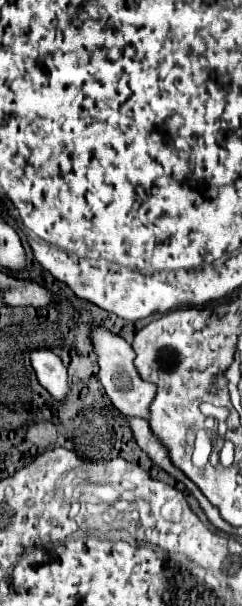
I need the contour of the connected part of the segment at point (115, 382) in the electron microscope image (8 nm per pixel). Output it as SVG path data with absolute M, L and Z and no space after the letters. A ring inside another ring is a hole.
M103 323L99 325L93 325L91 327L91 333L89 333L89 339L91 339L91 345L93 345L93 351L97 355L97 365L99 365L99 381L107 393L107 397L111 399L111 403L123 413L123 415L135 415L135 417L143 417L147 419L149 417L149 403L153 401L155 397L155 385L153 383L147 383L139 377L135 365L133 365L133 349L131 345L111 333Z

